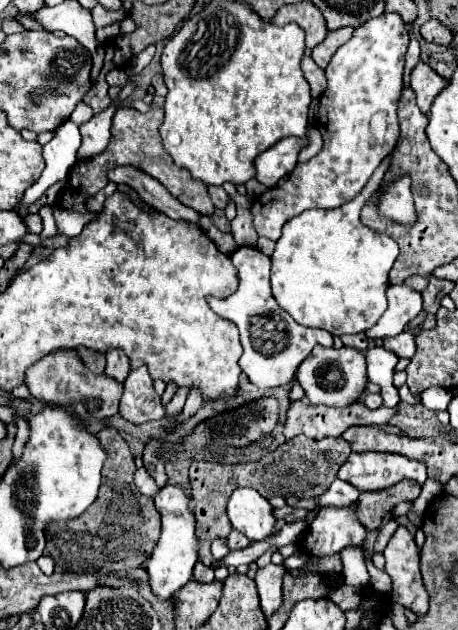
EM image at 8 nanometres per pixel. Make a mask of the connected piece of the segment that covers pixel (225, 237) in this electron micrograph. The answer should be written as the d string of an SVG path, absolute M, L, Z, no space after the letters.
M200 217L200 229L210 237L210 241L226 255L230 255L236 249L236 241L232 237L232 233L222 233L220 229L216 229L210 221L210 217Z

